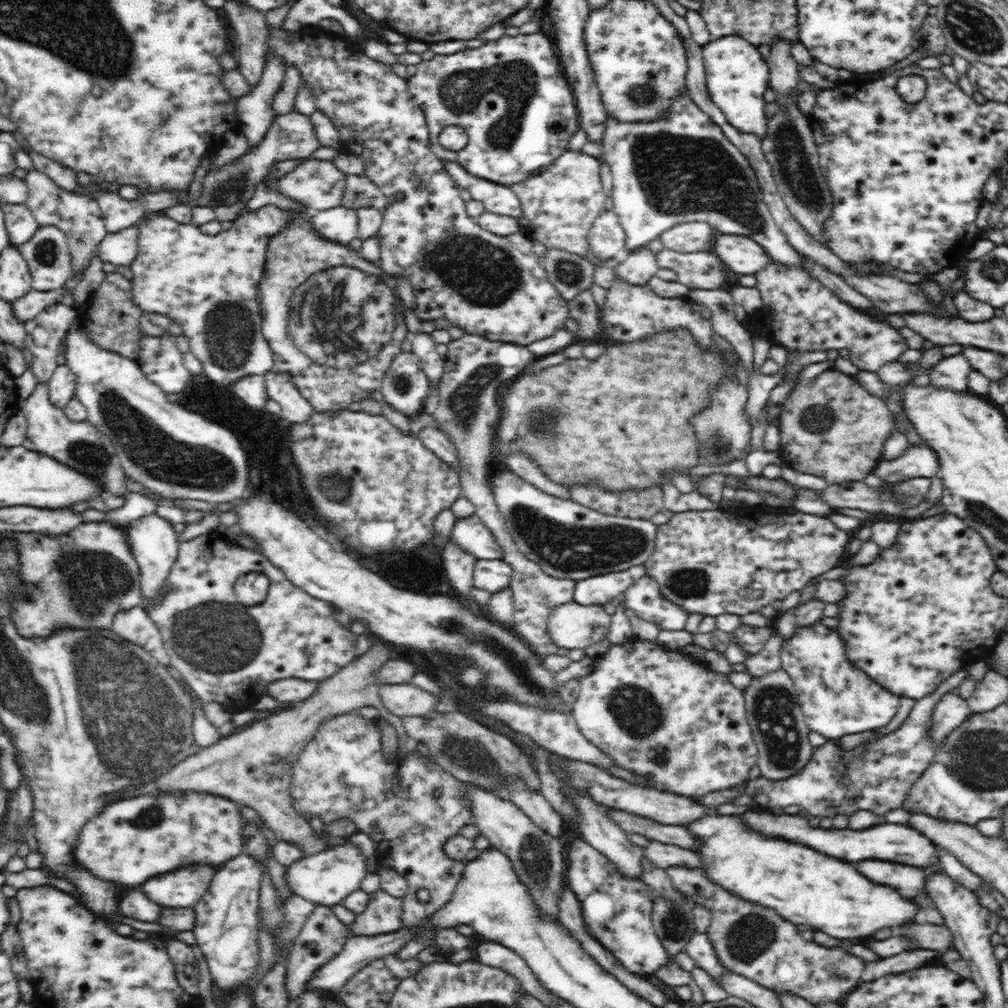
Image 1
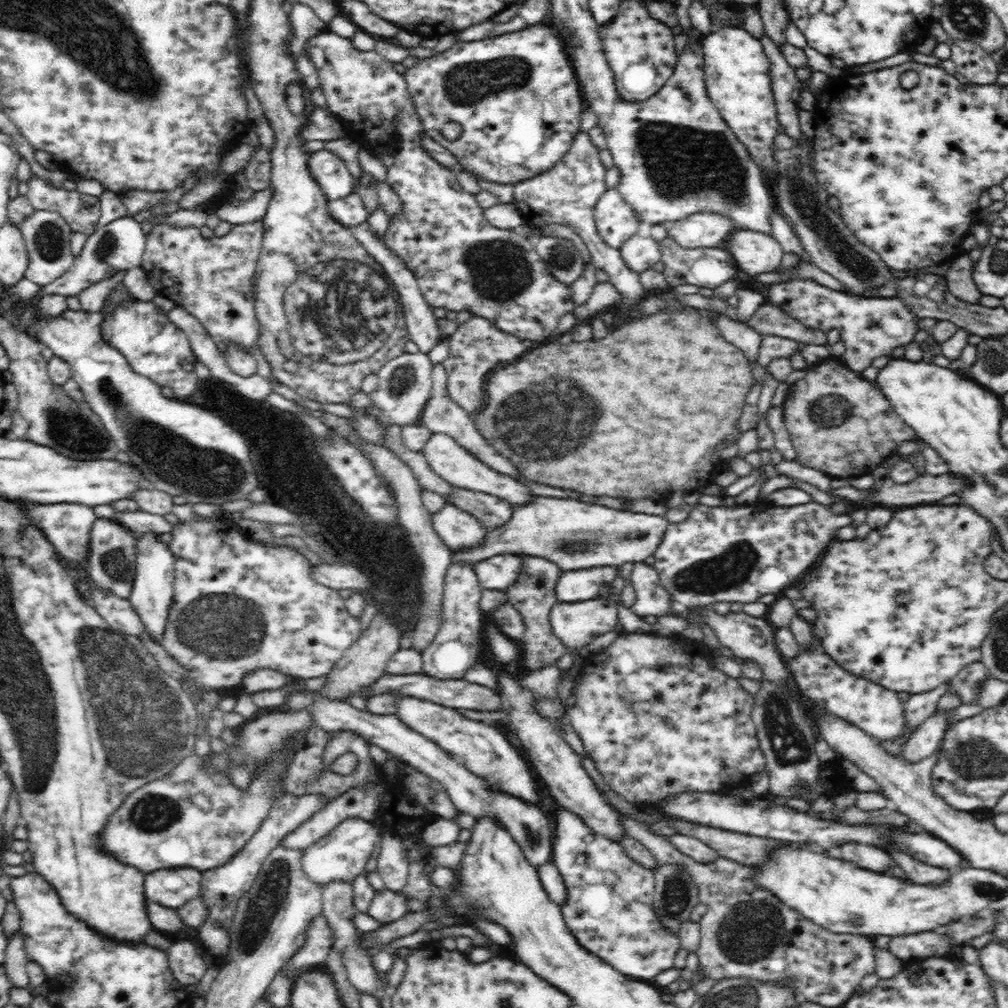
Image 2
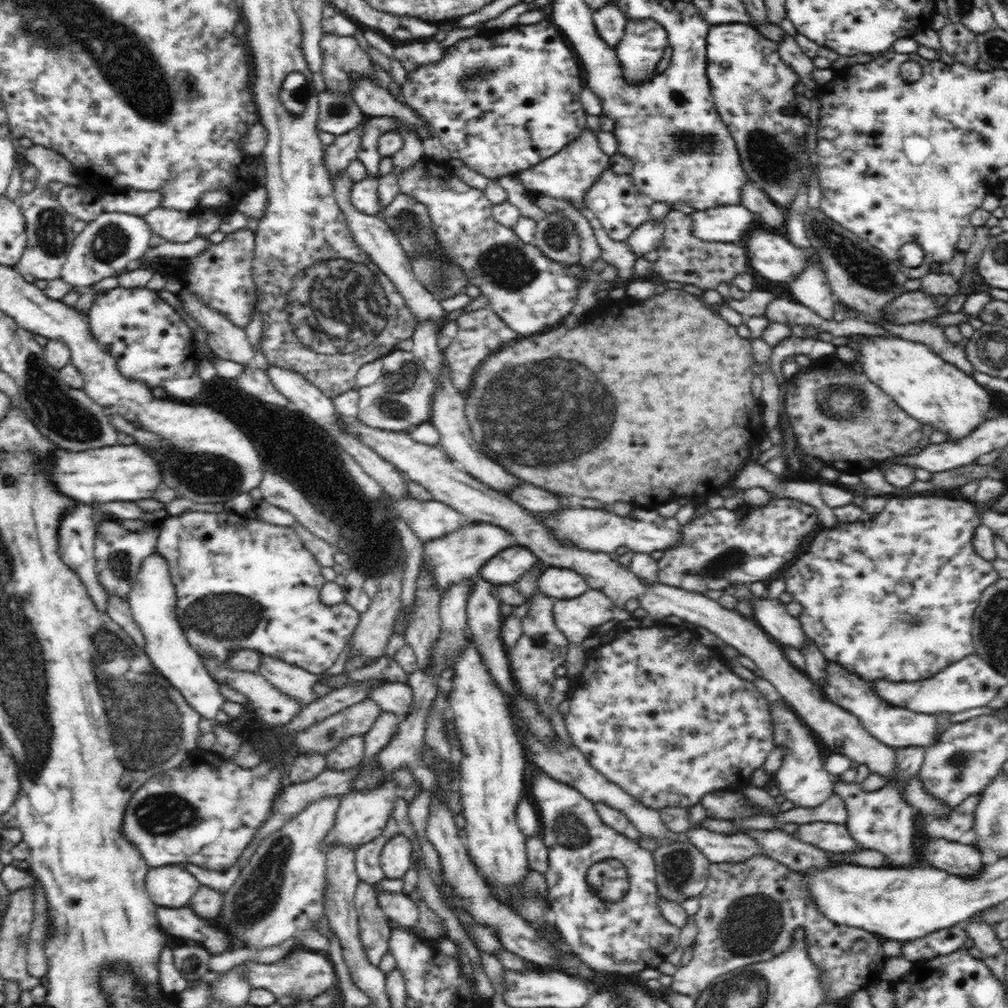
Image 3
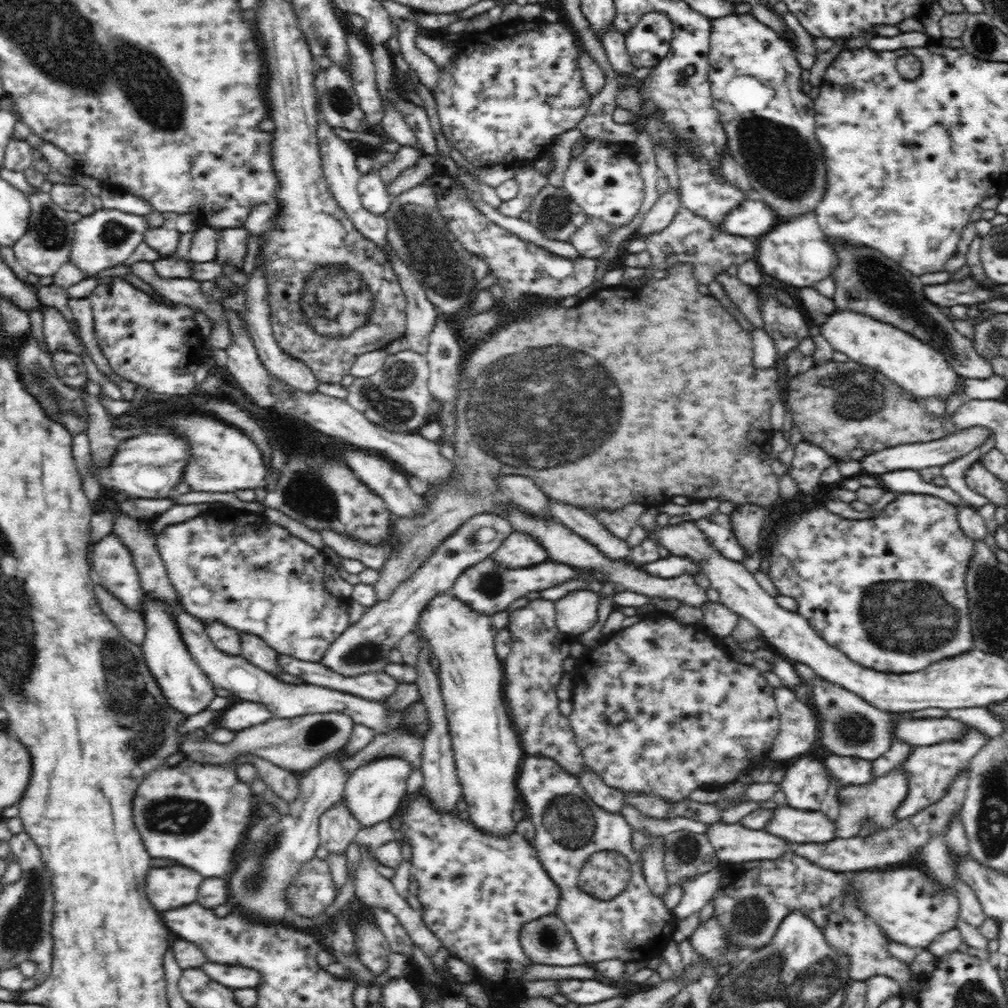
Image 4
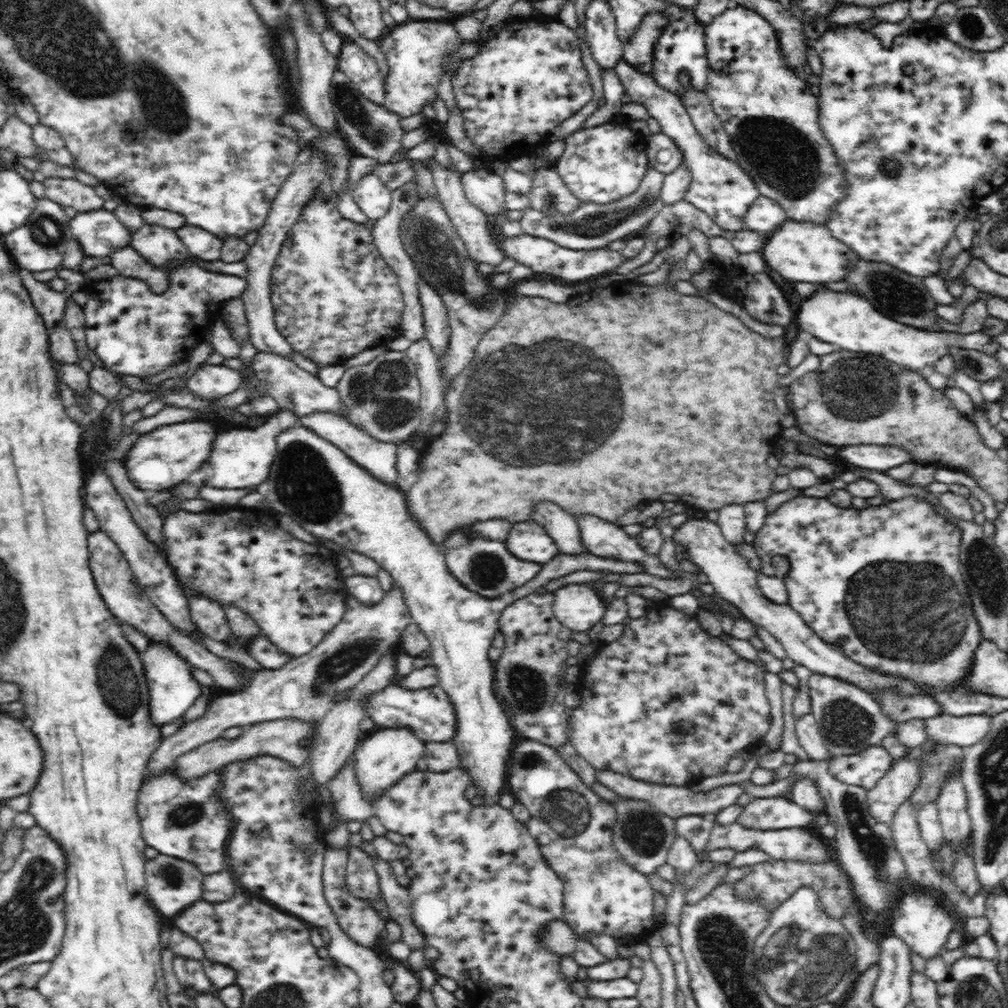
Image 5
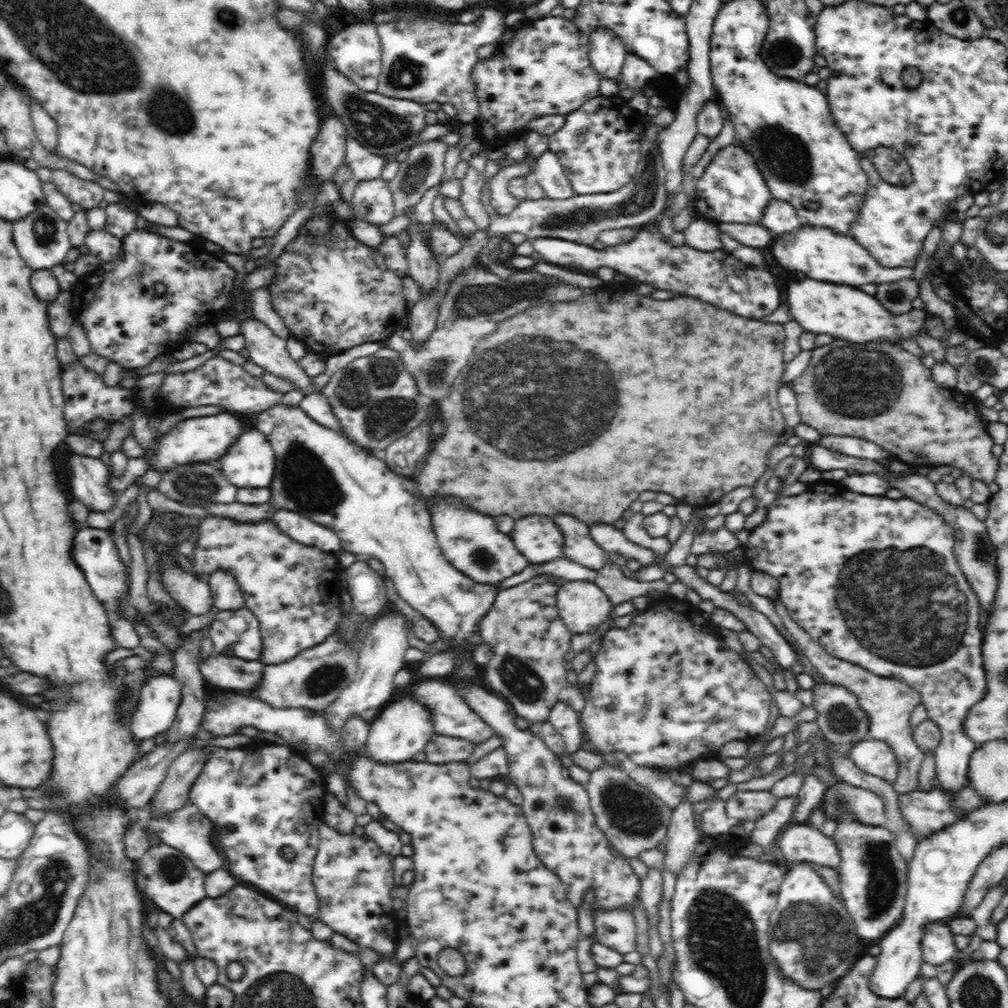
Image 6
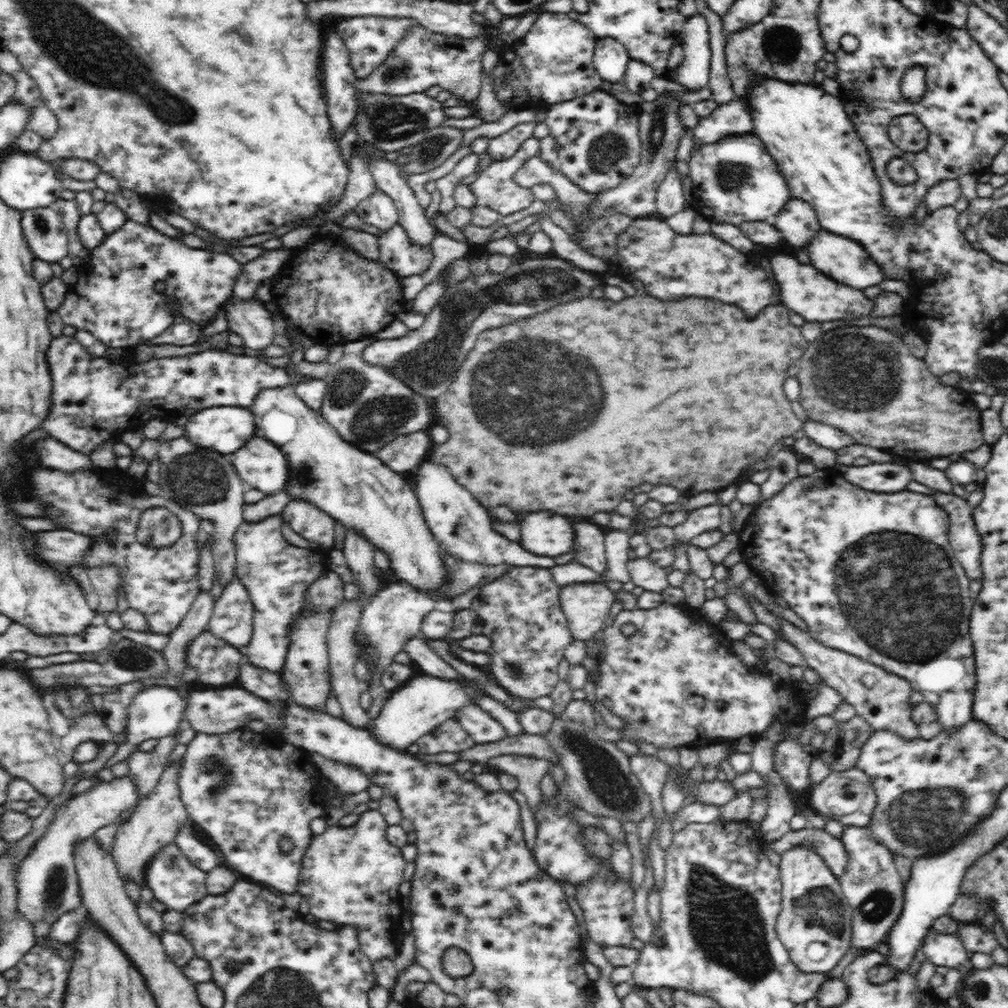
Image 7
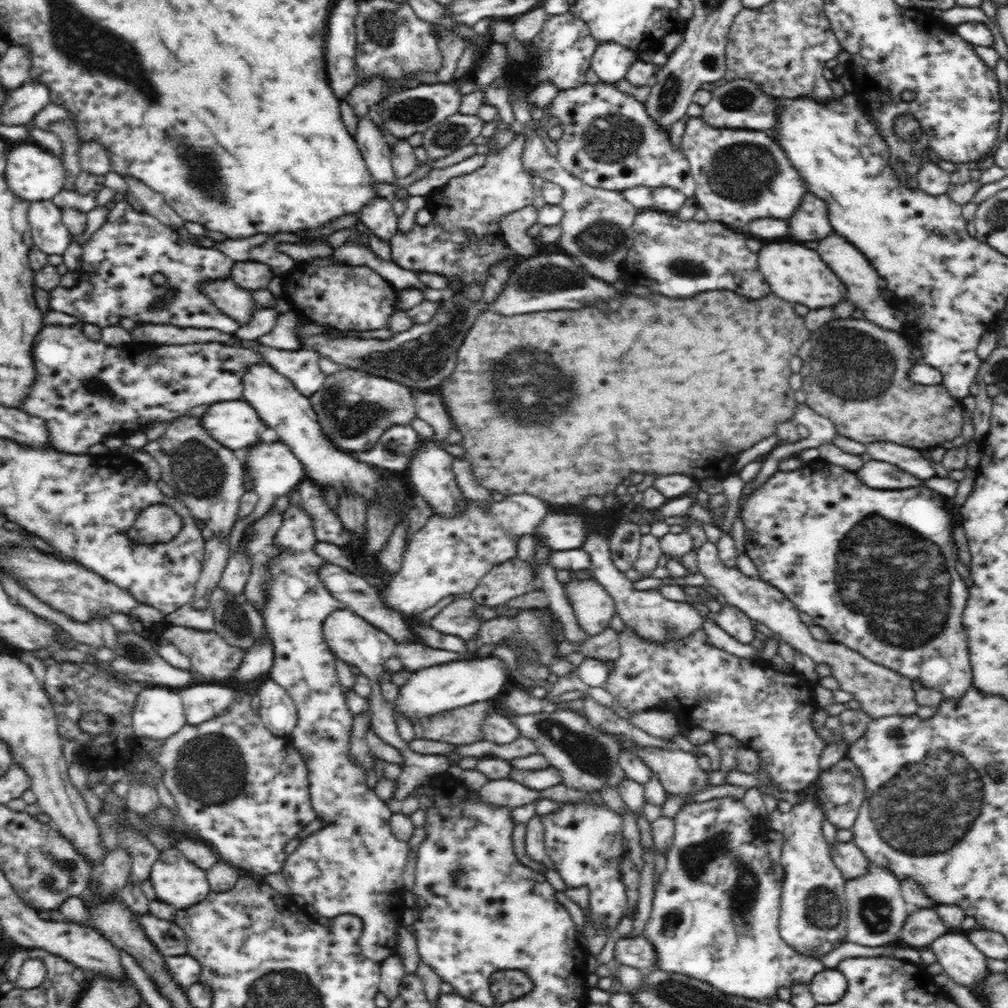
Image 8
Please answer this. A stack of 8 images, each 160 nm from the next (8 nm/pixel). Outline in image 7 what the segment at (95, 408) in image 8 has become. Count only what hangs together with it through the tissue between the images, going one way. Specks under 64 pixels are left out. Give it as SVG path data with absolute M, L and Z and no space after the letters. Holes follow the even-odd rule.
M54 336L46 352L52 377L52 408L42 428L52 437L86 455L102 442L116 438L126 430L138 430L149 419L169 421L185 410L202 410L212 406L249 408L262 388L282 388L291 379L284 368L272 367L256 356L232 354L228 351L203 351L187 357L152 359L145 363L131 362L129 358L113 363L105 357L92 357L75 337Z

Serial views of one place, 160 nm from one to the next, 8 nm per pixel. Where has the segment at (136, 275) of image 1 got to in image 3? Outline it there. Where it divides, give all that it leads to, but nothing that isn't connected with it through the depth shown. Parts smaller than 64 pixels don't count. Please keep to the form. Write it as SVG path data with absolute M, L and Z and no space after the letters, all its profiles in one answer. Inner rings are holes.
M245 227L228 233L218 244L212 243L198 256L180 258L183 263L183 277L187 287L210 308L223 314L232 324L245 329L252 320L252 312L257 302L253 281L252 260L254 258L255 233Z

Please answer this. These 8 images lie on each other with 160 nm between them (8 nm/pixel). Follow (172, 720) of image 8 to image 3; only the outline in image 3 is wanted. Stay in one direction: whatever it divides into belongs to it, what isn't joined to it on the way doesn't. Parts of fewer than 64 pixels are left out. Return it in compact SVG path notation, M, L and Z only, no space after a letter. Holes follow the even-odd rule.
M155 551L142 561L134 586L124 600L130 605L132 617L141 628L146 641L144 652L156 667L158 675L166 678L172 687L182 693L186 702L201 717L214 720L226 700L220 694L220 685L208 673L199 653L190 646L180 620L176 618L176 590L169 565L158 552Z

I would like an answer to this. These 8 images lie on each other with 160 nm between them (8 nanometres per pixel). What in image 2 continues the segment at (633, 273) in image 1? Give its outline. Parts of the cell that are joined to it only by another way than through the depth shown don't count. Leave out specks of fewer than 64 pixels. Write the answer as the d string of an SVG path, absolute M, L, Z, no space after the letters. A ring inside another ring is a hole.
M634 234L619 248L628 268L640 274L661 260L660 243L652 237Z

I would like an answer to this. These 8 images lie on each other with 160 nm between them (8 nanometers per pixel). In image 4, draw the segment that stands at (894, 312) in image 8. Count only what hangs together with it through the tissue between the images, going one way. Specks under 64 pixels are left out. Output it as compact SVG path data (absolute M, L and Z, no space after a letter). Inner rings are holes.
M814 211L800 215L796 220L793 217L792 222L774 228L772 232L767 232L766 236L761 235L758 242L760 244L757 244L756 261L761 270L790 286L811 287L819 280L828 278L839 263L837 254L826 240Z

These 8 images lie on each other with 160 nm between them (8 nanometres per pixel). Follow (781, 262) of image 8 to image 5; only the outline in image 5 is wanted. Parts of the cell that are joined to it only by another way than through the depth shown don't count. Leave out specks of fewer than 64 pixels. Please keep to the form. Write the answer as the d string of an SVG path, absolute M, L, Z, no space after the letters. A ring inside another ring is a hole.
M824 286L810 298L806 298L797 311L797 322L802 334L806 337L816 337L830 343L837 350L849 350L881 356L885 361L893 362L902 368L913 370L924 377L929 374L934 362L942 358L952 346L968 350L980 350L984 354L996 356L1000 344L996 338L986 332L978 331L972 334L959 332L926 332L902 324L878 312L878 308L866 296L858 293L836 292Z

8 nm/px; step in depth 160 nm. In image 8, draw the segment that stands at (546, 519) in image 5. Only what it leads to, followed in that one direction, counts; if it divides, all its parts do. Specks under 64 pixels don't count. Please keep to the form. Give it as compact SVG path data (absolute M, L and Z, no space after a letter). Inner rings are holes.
M590 532L587 536L588 538L586 542L582 543L581 548L591 557L592 566L589 571L613 598L616 613L620 615L626 626L636 631L640 637L648 639L648 641L656 641L656 643L663 643L668 639L683 639L692 631L702 628L703 617L694 606L684 602L672 602L663 597L658 590L636 590L626 574L616 569L611 558L609 540L598 532Z

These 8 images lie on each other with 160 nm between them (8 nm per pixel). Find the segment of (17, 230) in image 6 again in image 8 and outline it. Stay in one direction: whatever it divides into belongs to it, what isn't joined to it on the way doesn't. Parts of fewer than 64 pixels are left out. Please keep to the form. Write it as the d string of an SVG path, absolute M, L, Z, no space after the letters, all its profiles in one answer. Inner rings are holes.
M39 201L30 203L27 212L29 229L32 233L33 246L46 254L64 254L64 250L73 242L68 227L62 223L62 213L51 201Z

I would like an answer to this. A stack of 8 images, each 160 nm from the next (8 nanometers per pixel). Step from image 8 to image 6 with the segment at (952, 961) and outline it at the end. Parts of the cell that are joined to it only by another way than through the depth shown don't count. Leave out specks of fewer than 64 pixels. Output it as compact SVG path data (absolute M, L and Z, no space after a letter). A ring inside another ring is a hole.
M945 922L923 926L921 949L923 962L939 965L955 958L959 951L953 939L954 933Z

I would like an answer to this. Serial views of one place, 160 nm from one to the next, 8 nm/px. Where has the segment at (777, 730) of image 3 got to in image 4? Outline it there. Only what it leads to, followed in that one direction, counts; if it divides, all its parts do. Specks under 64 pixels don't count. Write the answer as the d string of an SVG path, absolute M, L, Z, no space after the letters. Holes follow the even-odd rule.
M800 755L798 761L786 767L781 790L792 808L820 811L830 781L830 773L824 763L818 761L817 757Z

